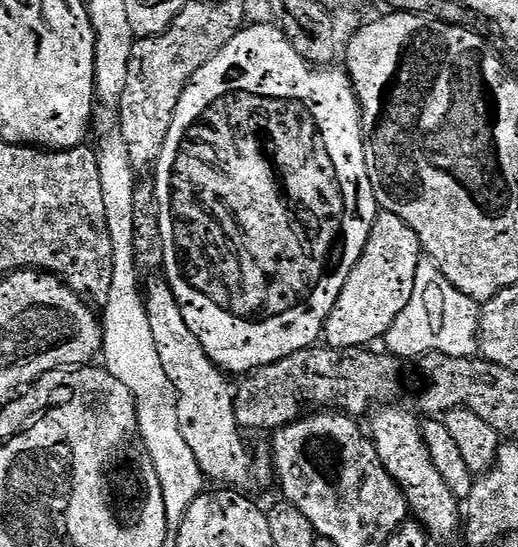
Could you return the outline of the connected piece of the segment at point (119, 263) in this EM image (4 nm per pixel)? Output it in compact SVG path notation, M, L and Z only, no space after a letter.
M112 133L104 148L99 148L98 158L106 225L114 249L114 277L110 277L110 293L102 300L102 366L118 377L118 381L122 381L136 398L136 430L139 438L144 438L144 447L152 458L149 459L151 467L158 473L162 497L166 501L168 526L176 529L190 505L205 490L206 477L201 473L190 445L186 445L182 438L182 429L178 429L178 397L170 377L166 377L162 360L158 358L150 317L146 313L142 279L140 283L142 275L136 266L134 251L134 193L138 189L138 173L130 165L130 153L126 153L126 145L118 133Z

